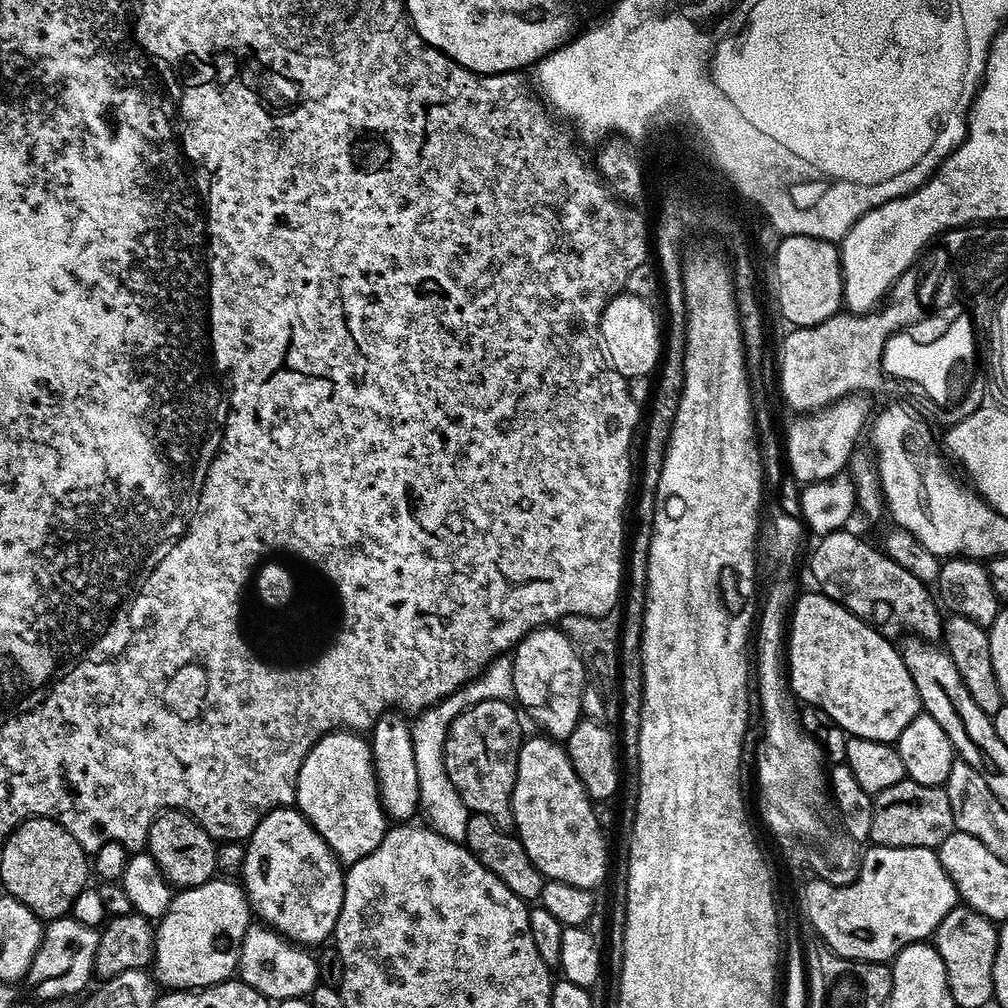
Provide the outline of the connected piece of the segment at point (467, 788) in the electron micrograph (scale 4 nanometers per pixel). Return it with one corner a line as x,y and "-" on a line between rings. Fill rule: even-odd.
507,700
478,702
464,711
461,716
452,720
448,737
444,743
446,774
450,778
450,782
454,782
454,790
458,790
462,802
466,802
469,813
486,814
496,822
496,825
503,832
512,832
514,828
512,791
516,785
516,767
518,766
522,743
522,735
520,736
521,717
518,712
518,717
516,717
515,711
517,712
517,709

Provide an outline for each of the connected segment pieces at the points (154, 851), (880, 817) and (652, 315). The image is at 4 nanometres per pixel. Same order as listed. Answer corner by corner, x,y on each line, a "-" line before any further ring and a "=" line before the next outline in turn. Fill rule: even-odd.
165,810
148,828
146,851
152,855
173,889
179,890
204,884
217,875
216,845
217,841
206,834
200,823
187,812
=
906,778
902,783
896,783
875,795
868,837
874,846
935,849
946,842
955,826
947,787
922,786
=
623,291
618,296
613,296
611,302
604,307
600,316
600,343
604,346
604,355
608,357
609,364
618,370
625,378
632,376
649,376
657,371
662,360
662,328
656,321
656,312
647,299
632,296

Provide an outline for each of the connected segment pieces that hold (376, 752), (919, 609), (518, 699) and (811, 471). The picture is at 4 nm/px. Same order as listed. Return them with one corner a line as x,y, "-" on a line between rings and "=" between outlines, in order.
399,710
383,712
376,727
371,729
372,765
376,771
376,785
384,811
396,822
408,822
420,808
418,770
414,767
412,725
409,717
=
849,530
832,532
828,535
821,535
816,540
816,549
812,552
812,576
817,580
819,591
824,595
836,600
843,608
850,610
861,620
871,622
880,629
883,636
896,638
899,632
904,634
915,634
919,639
929,642
936,642
942,636
942,615
937,601
927,592
925,581
914,578
910,570
898,566
883,551
880,552
872,544
867,544
860,536
855,536
=
556,626
536,628
516,645
510,656
514,670
514,700
523,715
537,724
543,735
564,742
582,719
580,707
586,702
586,673
582,658
563,631
=
867,395
844,396
827,408
805,413
796,419
784,434
784,458
787,467
800,484
810,485
825,482
843,473
856,451
862,428
867,427
872,409

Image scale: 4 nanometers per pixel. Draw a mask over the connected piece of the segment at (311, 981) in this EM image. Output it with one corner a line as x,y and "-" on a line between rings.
253,922
249,924
246,934
242,938
240,947
240,963
238,965
239,979
245,984
249,984
258,994
262,994
267,1000
279,1002
282,1000
298,1000
307,997
316,989
320,979
320,966
315,955
311,956
307,947
294,944
287,940
285,936
275,932
263,922

